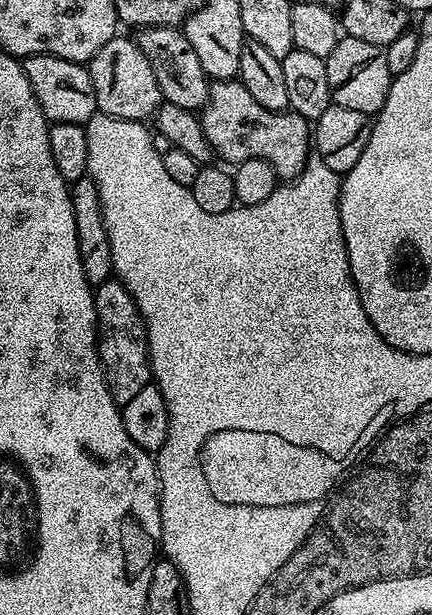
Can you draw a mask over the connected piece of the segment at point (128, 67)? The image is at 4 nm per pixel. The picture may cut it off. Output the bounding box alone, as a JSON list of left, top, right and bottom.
[87,35,163,122]

